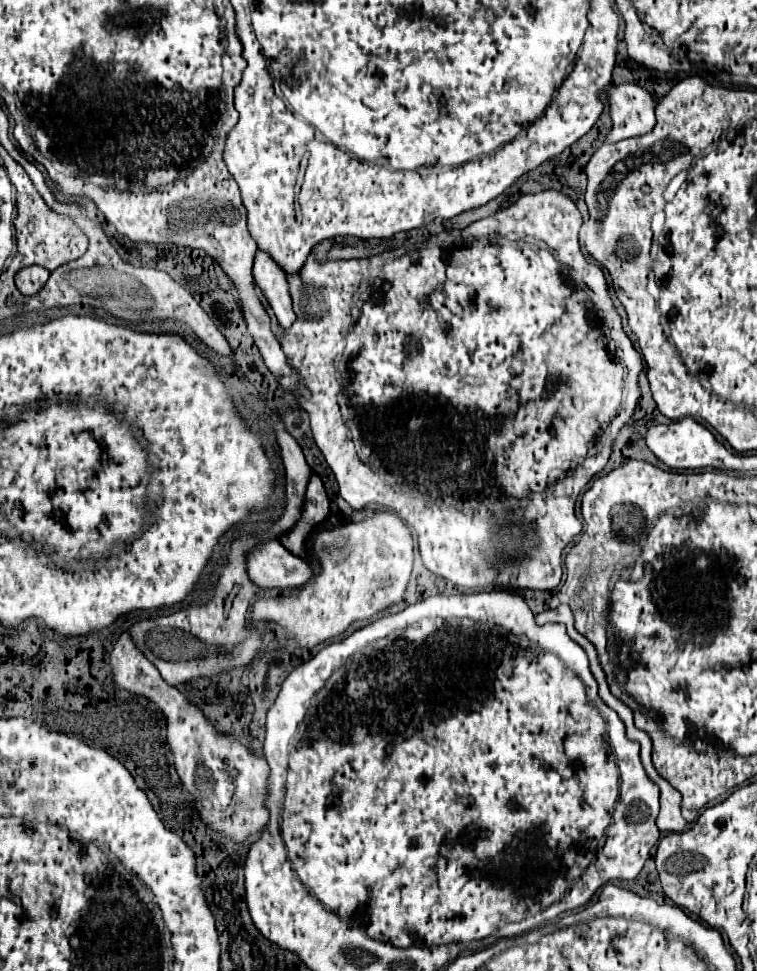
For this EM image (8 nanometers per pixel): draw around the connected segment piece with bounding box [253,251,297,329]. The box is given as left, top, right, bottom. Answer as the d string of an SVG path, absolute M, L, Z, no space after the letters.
M257 251L255 265L253 265L253 277L255 277L257 287L263 291L267 303L271 305L271 309L279 321L279 327L289 329L297 317L291 307L289 285L287 285L287 279L285 279L281 267L277 267L277 263L273 263L273 259L269 259L269 255L265 255L263 251Z

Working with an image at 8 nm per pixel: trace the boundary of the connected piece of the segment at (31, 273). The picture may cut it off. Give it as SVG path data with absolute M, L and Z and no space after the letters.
M29 265L17 271L15 275L15 285L23 295L35 295L37 291L43 289L43 285L49 279L49 271L39 265Z

